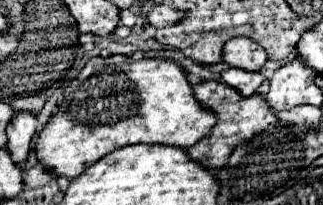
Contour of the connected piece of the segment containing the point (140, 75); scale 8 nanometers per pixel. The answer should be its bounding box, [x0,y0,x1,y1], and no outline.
[36,56,214,180]

